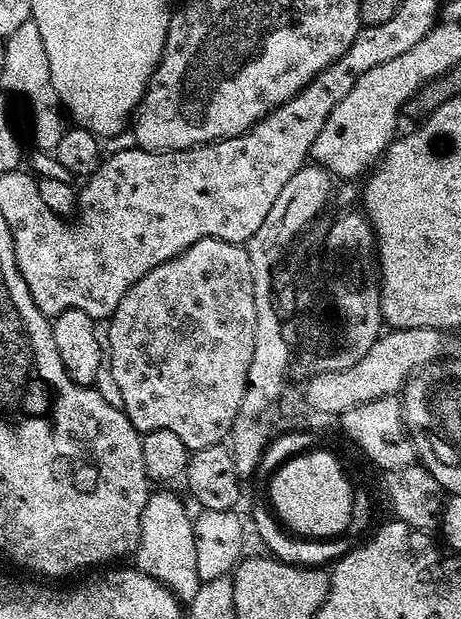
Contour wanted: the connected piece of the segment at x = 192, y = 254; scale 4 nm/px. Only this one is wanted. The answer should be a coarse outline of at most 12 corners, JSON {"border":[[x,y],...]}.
{"border":[[202,238],[112,311],[143,434],[225,443],[254,358],[247,247]]}

